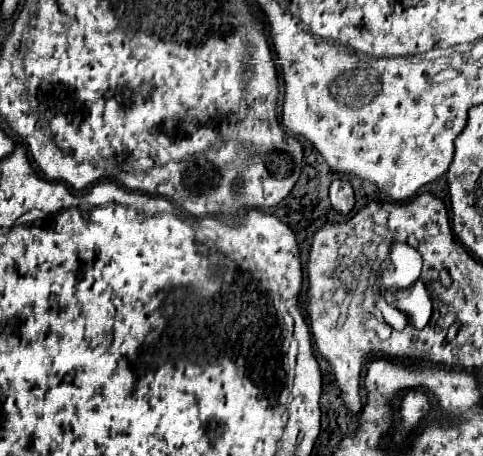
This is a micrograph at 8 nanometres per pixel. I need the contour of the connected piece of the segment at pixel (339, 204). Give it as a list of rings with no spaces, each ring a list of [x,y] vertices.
[[[334,180],[330,186],[330,204],[332,208],[346,216],[354,208],[354,190],[348,180]]]

